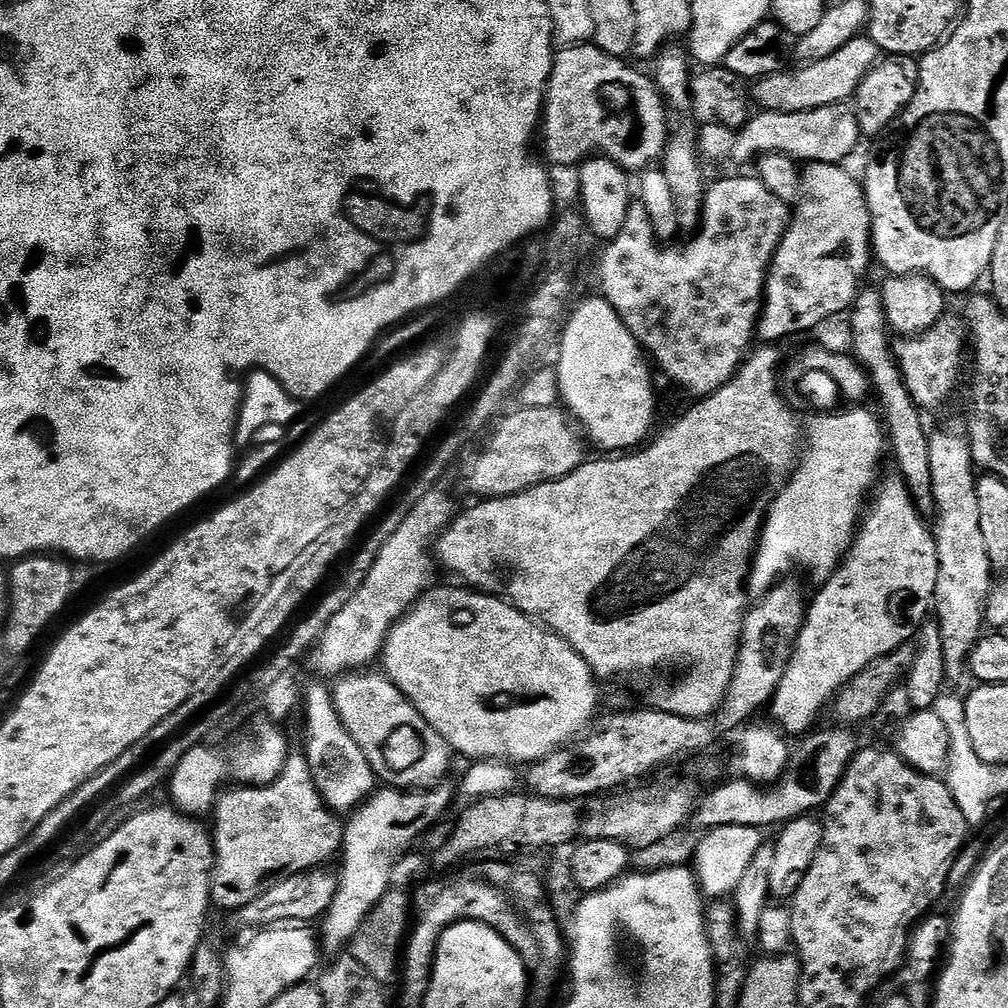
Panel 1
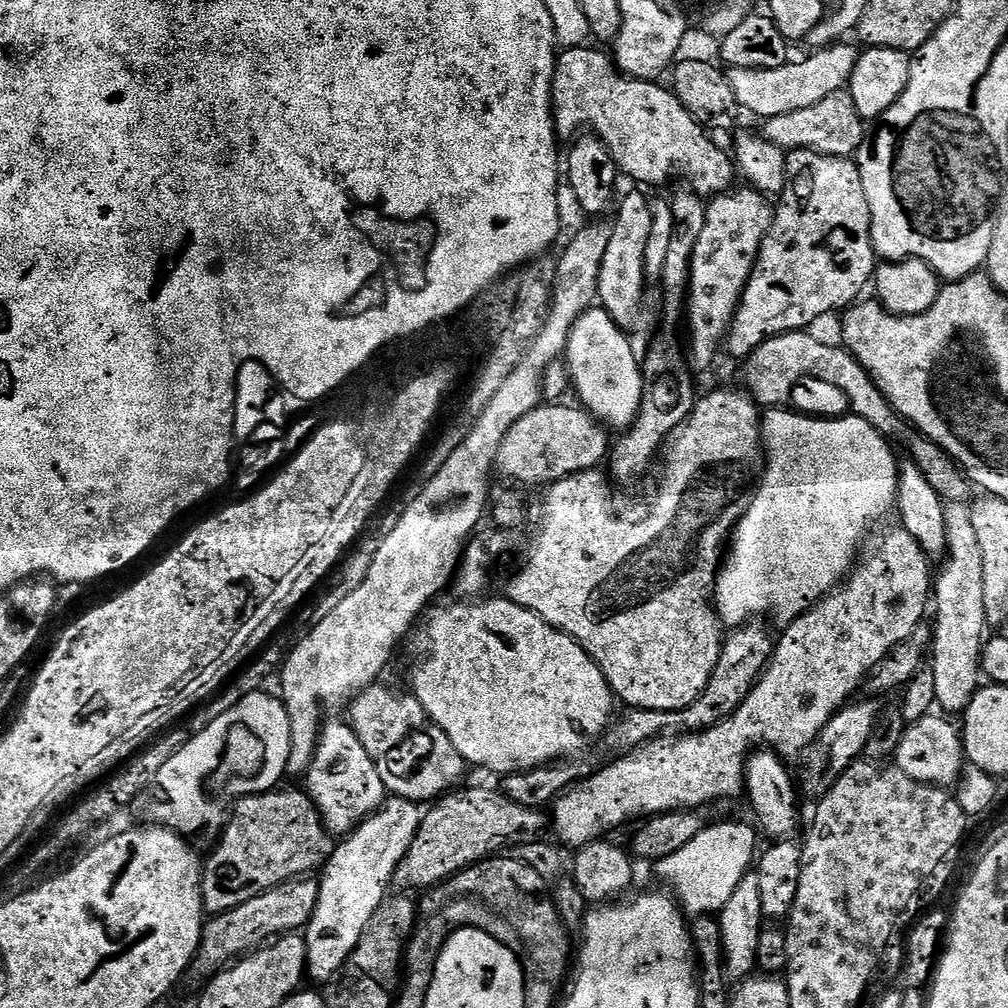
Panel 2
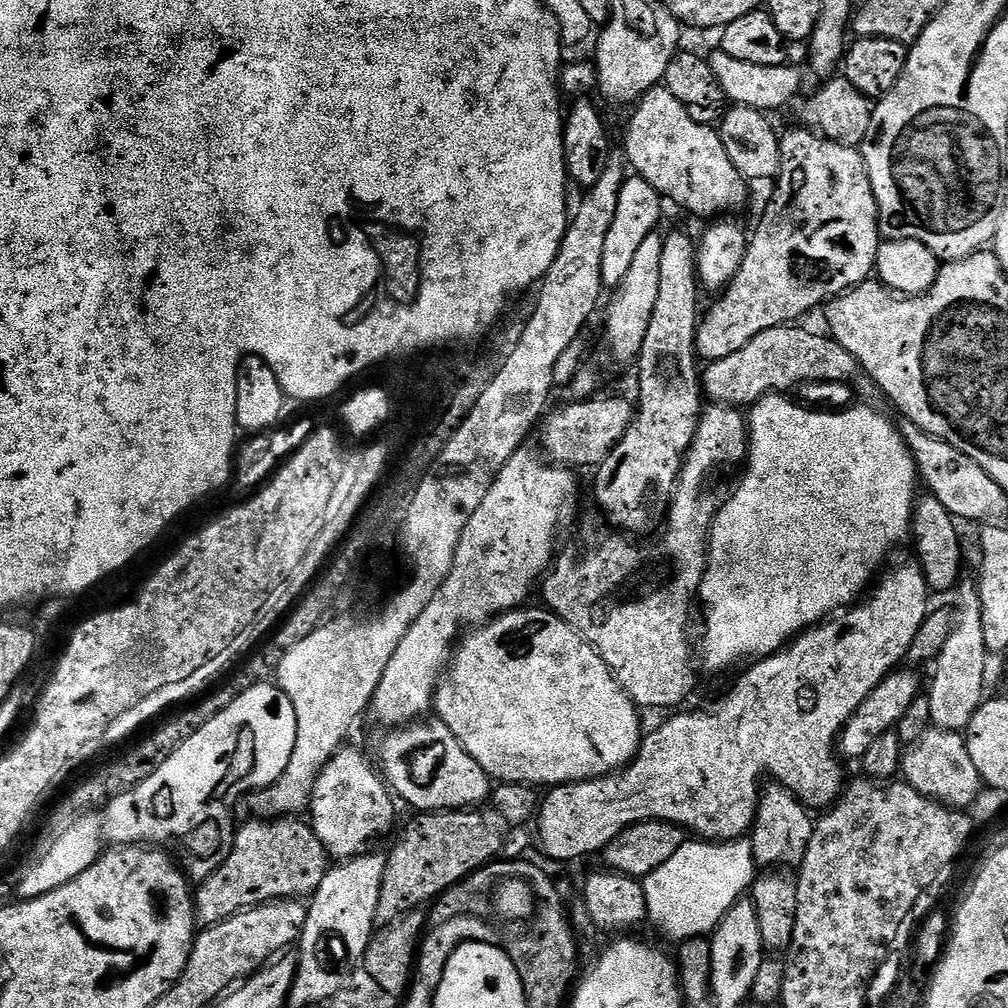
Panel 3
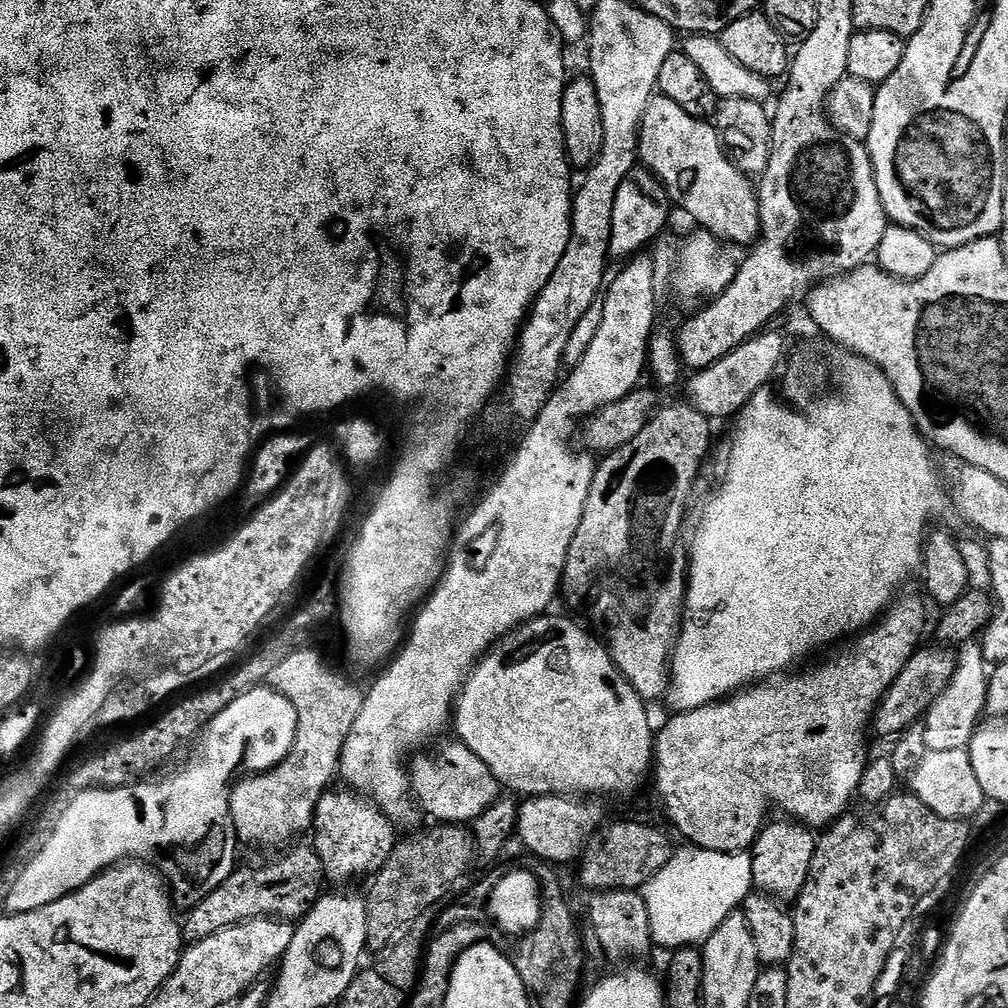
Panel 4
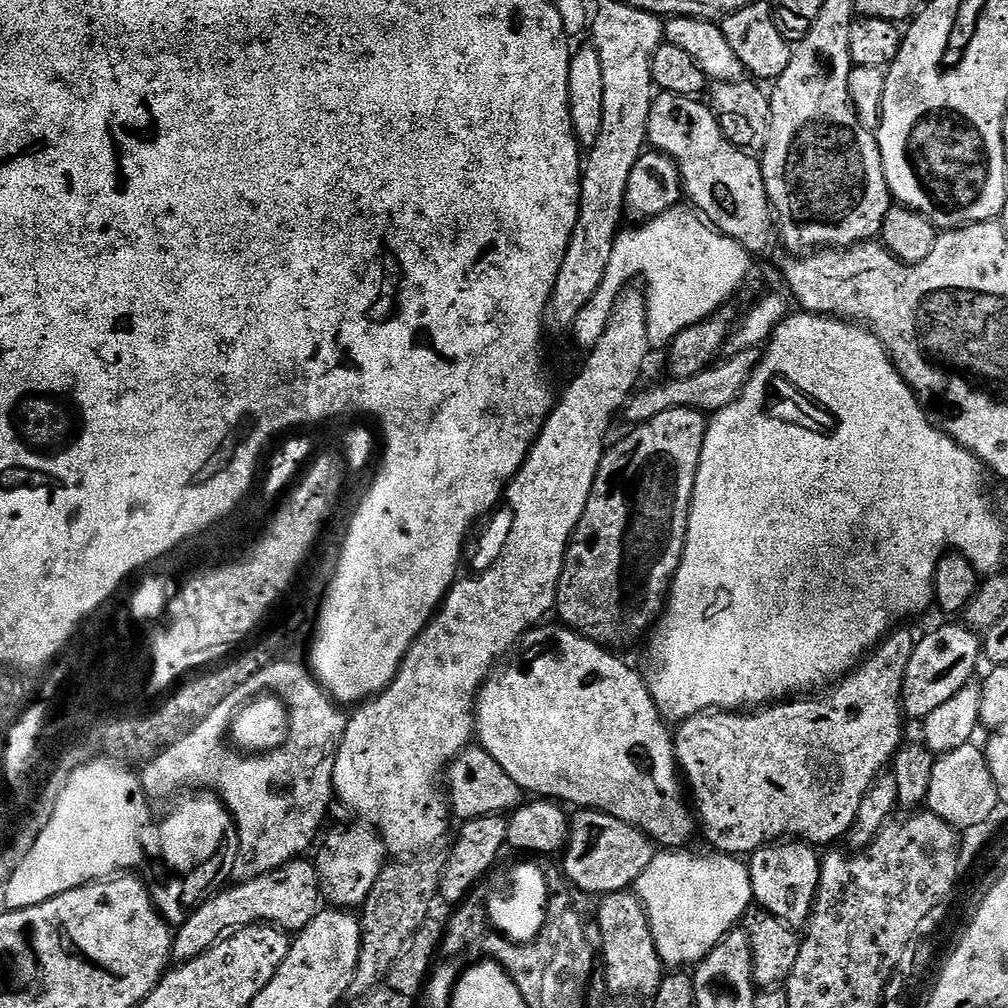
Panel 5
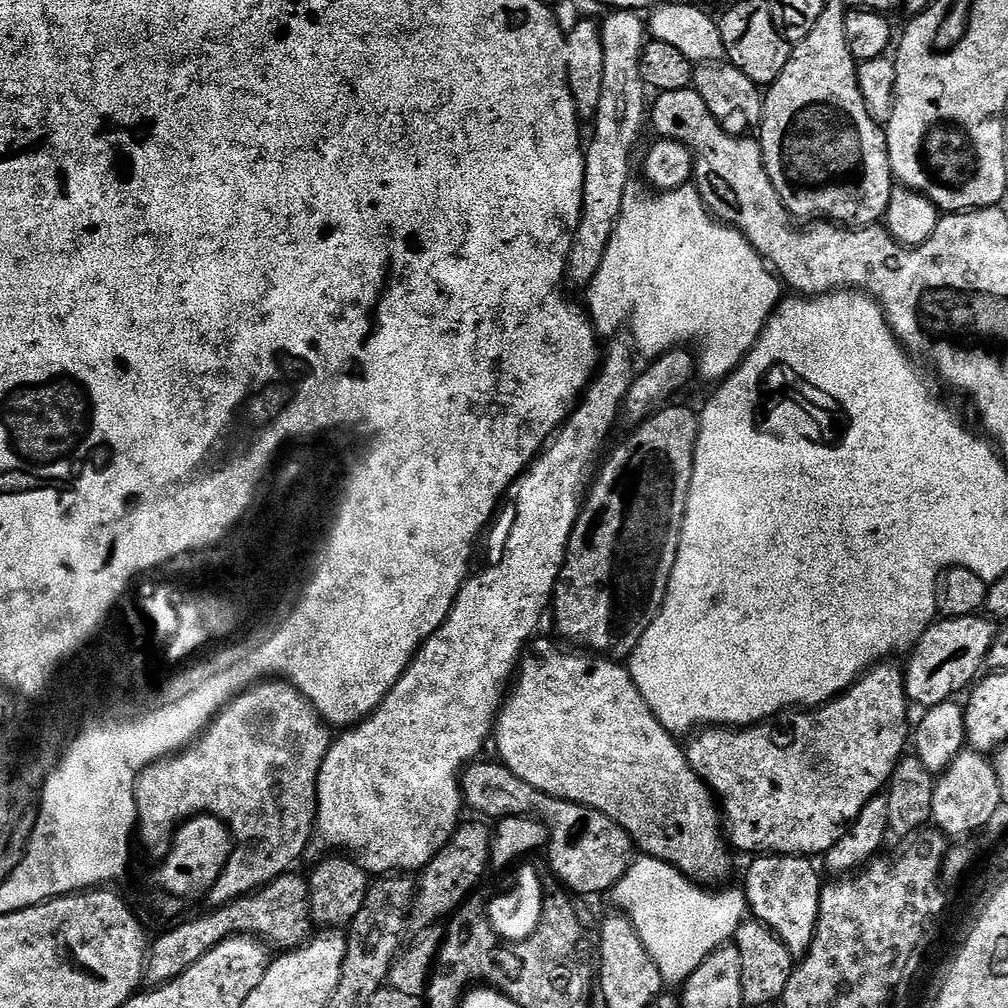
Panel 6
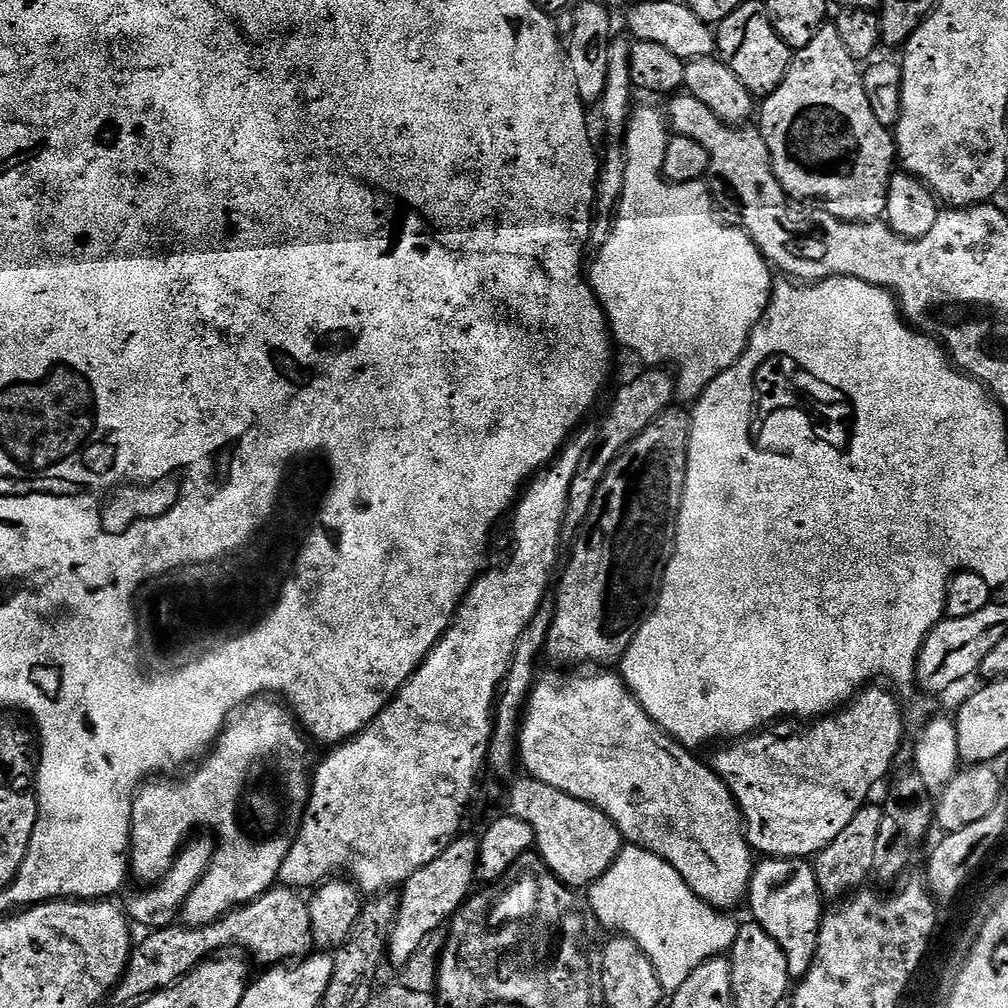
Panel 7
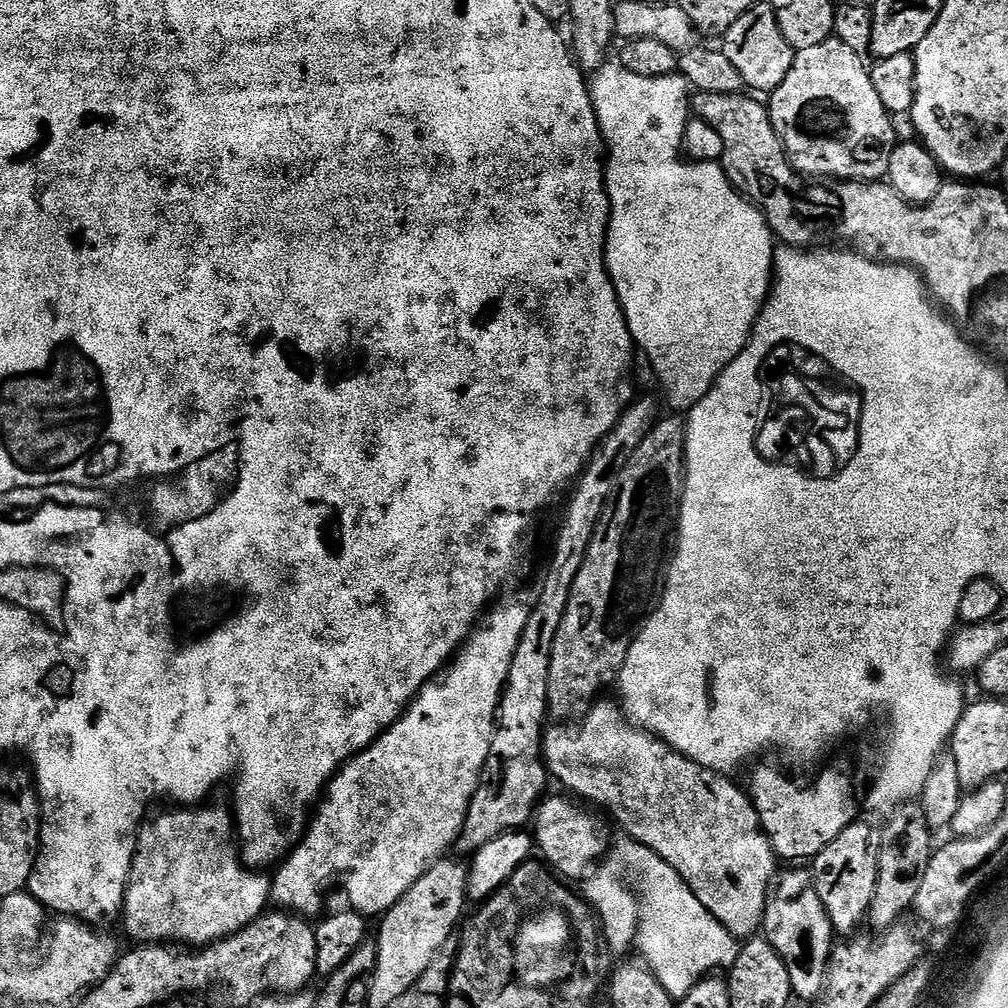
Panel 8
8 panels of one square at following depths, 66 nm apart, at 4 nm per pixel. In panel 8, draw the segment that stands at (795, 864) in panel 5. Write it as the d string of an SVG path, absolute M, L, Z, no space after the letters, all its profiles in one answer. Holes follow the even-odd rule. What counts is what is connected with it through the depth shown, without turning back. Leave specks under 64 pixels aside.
M804 866L789 868L792 868L789 872L781 871L777 875L770 889L771 896L764 909L762 936L782 958L790 976L793 997L811 1002L819 996L824 984L834 933L826 910L814 890L811 871Z

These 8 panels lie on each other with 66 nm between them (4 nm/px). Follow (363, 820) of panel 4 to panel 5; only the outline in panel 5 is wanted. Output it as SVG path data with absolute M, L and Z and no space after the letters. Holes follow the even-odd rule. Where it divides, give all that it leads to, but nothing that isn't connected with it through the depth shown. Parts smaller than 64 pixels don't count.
M352 822L349 828L330 828L323 833L320 853L314 856L323 903L341 910L359 909L366 902L374 882L378 882L380 872L384 869L384 843L379 832L363 822Z

